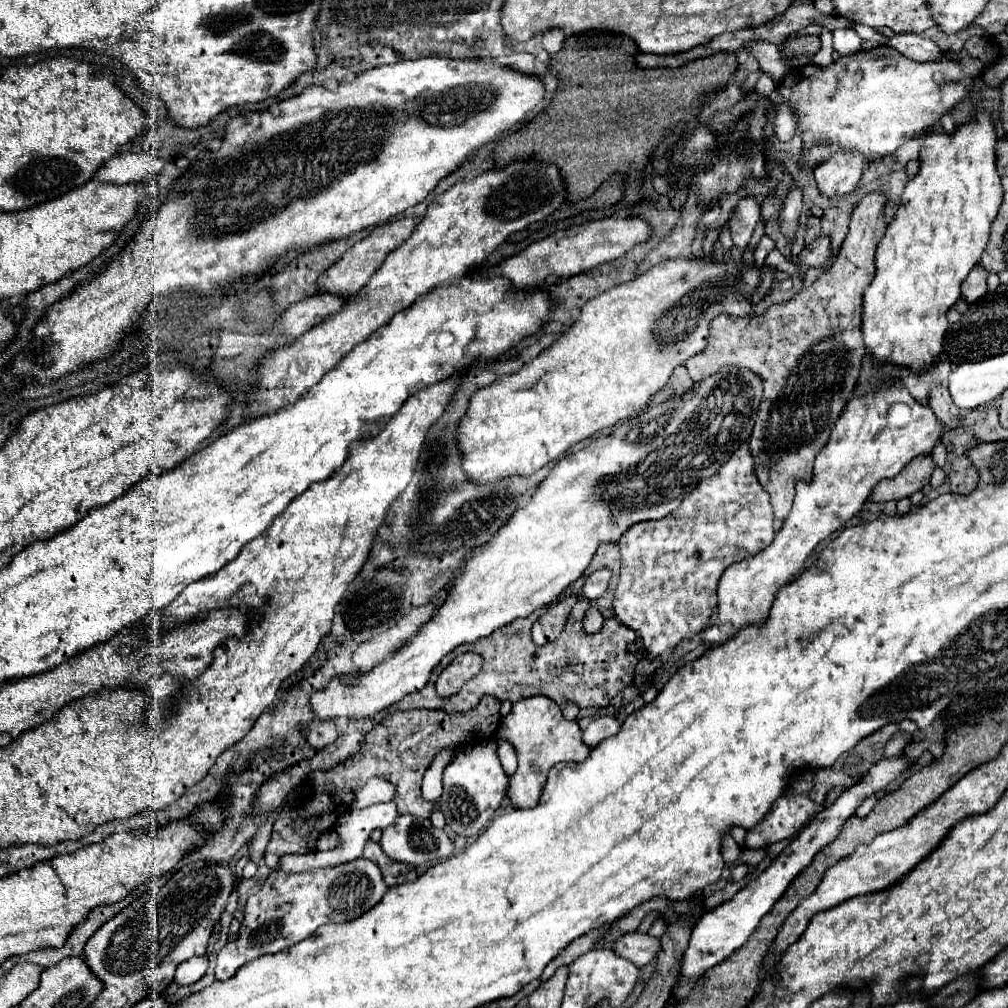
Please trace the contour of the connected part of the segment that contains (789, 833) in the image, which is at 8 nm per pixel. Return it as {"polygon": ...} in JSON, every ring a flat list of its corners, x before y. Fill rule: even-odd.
{"polygon":[[783,795,777,799,765,821,747,831,747,847,763,849,769,843,791,839,819,809,821,807,807,795]]}

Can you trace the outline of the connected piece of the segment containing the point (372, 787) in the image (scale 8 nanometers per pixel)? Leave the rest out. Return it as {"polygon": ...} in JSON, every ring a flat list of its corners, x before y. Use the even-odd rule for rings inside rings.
{"polygon":[[369,779,369,783,365,783,365,787,357,793,353,807,363,809,363,807,369,807,373,803,383,803,389,799,393,799,393,785,383,783,383,779]]}

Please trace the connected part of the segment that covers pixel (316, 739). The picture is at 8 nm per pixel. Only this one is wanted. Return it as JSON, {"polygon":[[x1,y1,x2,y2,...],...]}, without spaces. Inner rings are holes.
{"polygon":[[311,719,307,725,305,725,305,731,301,731,303,737,315,747,325,747,329,743,333,743,337,739,337,727,331,719,327,721,319,721,319,719]]}

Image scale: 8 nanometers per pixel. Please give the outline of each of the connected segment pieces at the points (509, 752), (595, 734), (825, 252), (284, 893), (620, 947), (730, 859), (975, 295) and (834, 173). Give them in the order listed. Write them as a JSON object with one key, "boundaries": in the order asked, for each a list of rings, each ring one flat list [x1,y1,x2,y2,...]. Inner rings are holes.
{"boundaries":[[[501,741,499,747,497,747,497,755,501,759,501,765,503,765,505,773,511,777,515,773,515,769,517,769,517,757,515,757,515,751,511,749,511,743]],[[609,715,597,717,597,719,593,719,591,725,583,731,583,743,585,743,587,747,597,747,597,743,601,743,603,739,615,735,619,729,621,729,621,719,609,717]],[[817,235,799,255,801,263,807,267,825,267,831,257,831,237]],[[353,859,335,867,321,867,307,873,273,871,261,891,251,895,245,905,245,917,237,933,237,941,227,943,217,955,215,977,225,981,237,973,247,961,265,953,277,953,291,947,329,921,345,921,367,913,387,893,387,885,379,867,369,859]],[[627,933,621,939,617,939,613,943,613,949,619,957,625,957,629,961,633,961,635,965,643,967,647,963,651,963,657,953,661,951,661,939,659,937,651,937,647,933]],[[725,835,725,839,723,839,723,859,727,863,735,863,739,859,739,855,741,855,739,845,733,841,731,835]],[[981,265,973,267,973,271,967,275,965,283,963,283,963,299,967,299,969,303,975,303,977,299,981,299,987,293,987,275,989,271,985,271]],[[839,151,825,163,819,163,813,173,823,195,839,197,851,193,857,187,863,167,865,155,861,155,859,151]]]}

